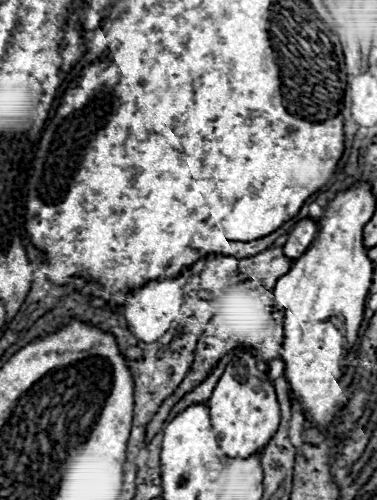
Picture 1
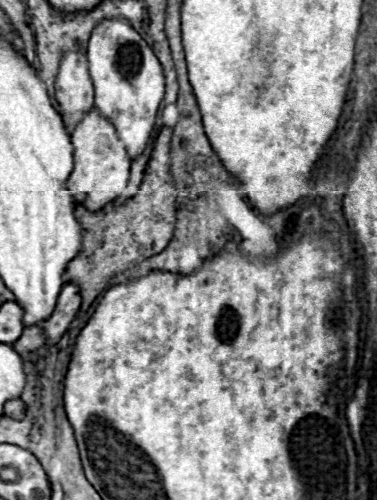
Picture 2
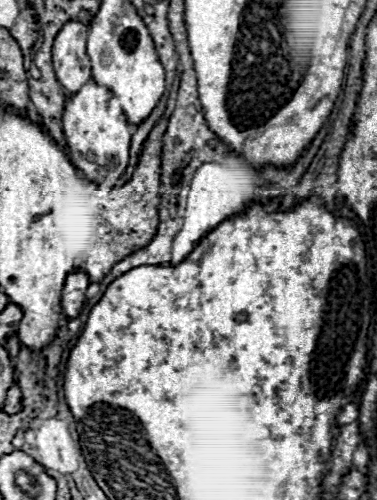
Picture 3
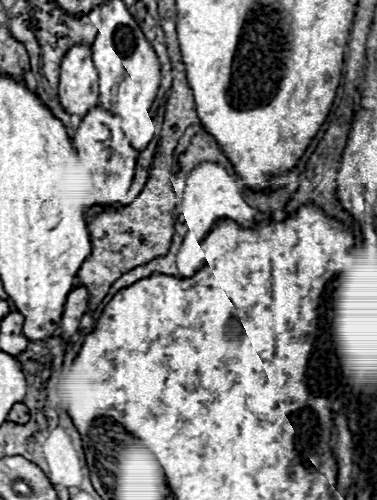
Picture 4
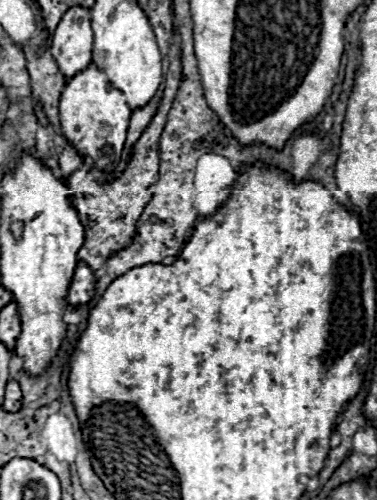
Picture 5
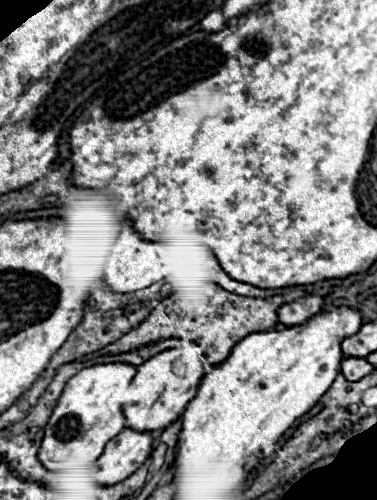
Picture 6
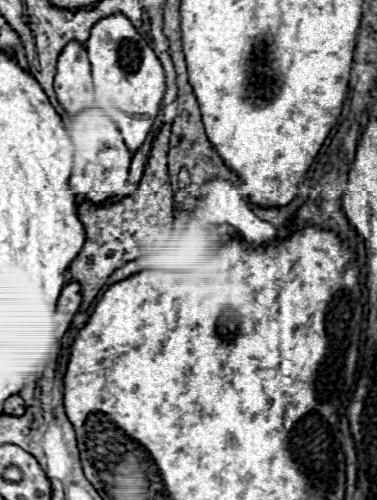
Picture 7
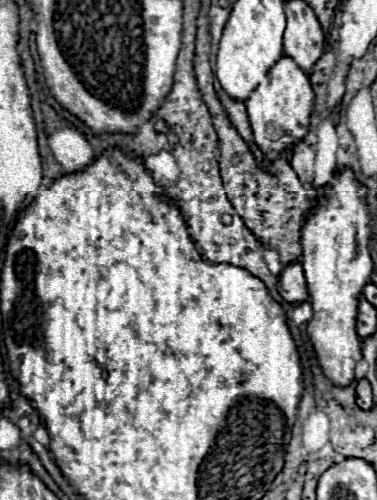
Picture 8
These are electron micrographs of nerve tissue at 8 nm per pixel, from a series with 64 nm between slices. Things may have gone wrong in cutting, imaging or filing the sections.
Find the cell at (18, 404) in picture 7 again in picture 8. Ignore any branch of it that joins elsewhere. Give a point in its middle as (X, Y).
(364, 400)

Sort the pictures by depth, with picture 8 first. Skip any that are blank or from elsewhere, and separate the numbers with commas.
8, 5, 1, 3, 6, 4, 7, 2

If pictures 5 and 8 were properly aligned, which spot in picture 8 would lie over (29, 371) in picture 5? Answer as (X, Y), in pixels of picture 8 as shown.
(347, 371)

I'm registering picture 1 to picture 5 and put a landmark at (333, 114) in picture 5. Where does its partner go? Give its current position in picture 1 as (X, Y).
(14, 343)

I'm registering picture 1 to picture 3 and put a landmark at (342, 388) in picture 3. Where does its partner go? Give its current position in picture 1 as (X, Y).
(93, 80)

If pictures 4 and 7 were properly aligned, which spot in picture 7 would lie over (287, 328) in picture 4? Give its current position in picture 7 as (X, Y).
(292, 336)

